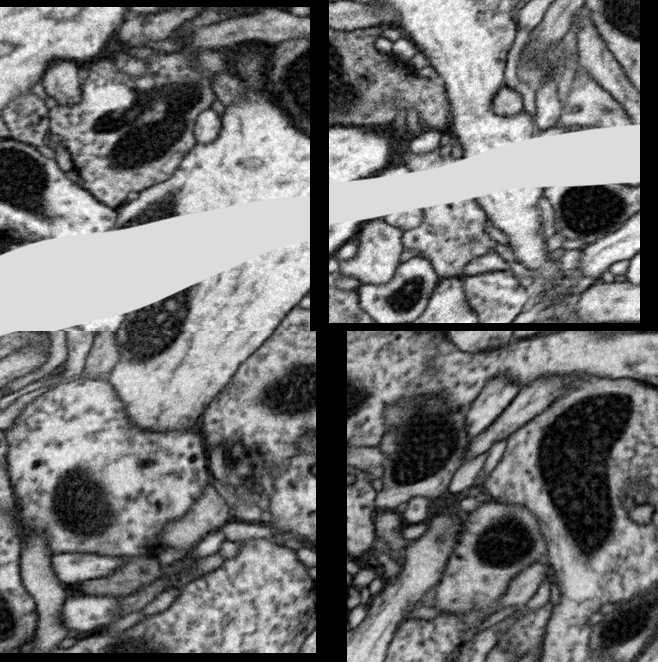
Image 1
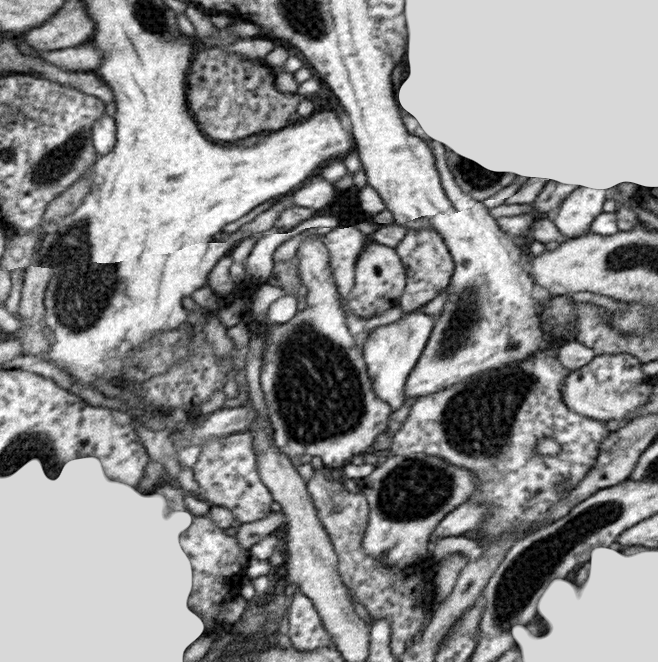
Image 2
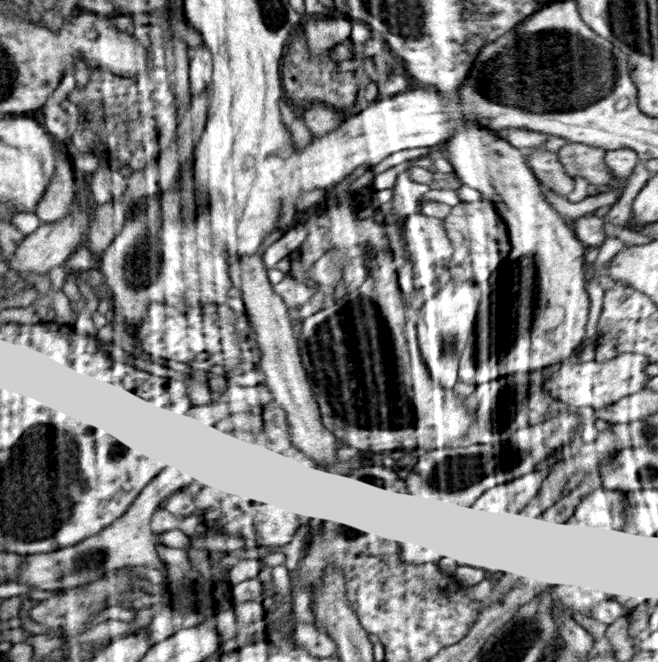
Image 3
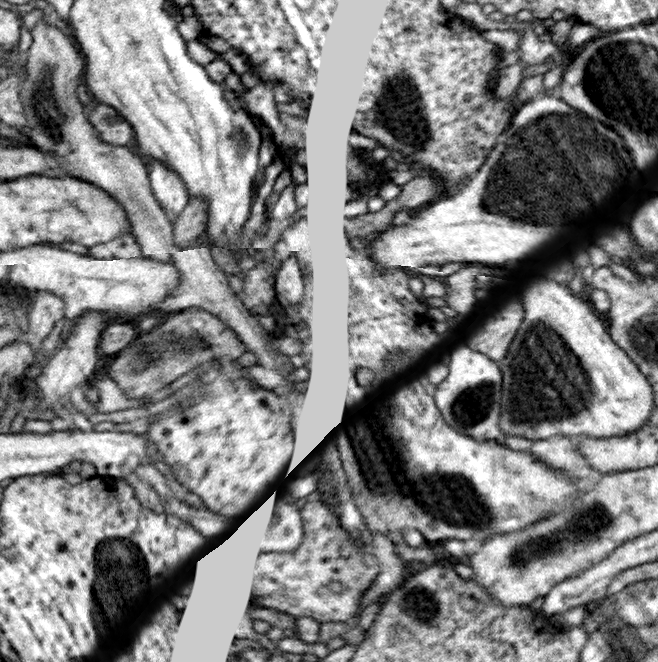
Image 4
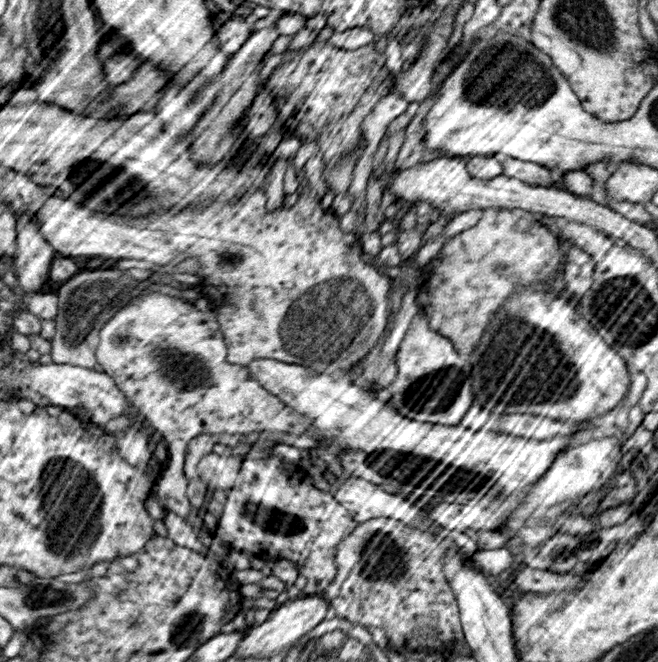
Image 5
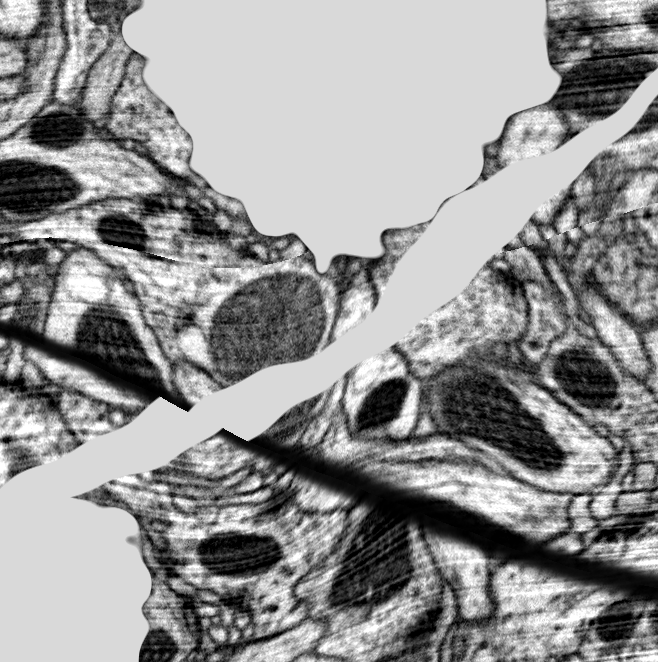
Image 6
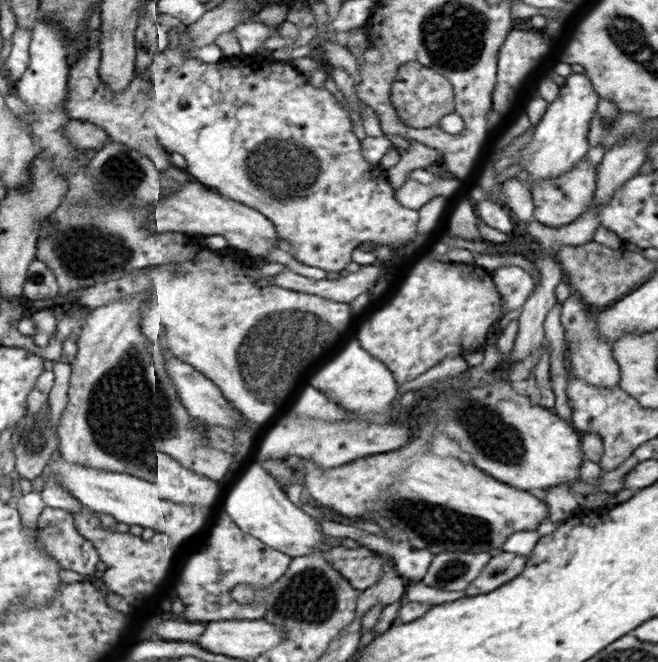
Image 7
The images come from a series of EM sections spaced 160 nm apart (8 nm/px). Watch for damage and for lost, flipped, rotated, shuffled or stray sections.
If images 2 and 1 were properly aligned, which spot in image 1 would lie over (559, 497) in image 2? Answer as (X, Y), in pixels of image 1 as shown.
(651, 554)

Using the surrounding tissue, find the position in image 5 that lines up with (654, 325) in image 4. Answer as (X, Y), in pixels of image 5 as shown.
(626, 294)

